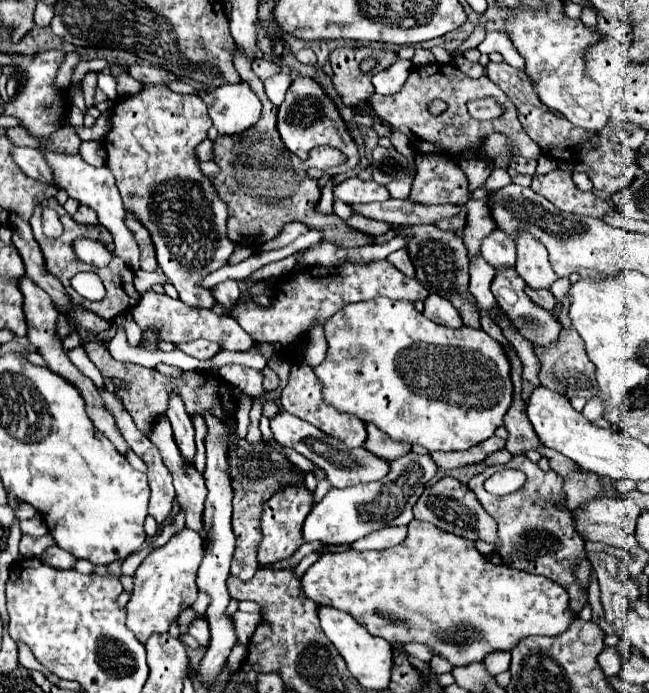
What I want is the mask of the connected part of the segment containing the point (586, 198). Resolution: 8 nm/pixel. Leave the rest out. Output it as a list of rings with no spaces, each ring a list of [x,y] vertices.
[[[559,169],[547,175],[535,175],[531,189],[549,199],[561,211],[589,215],[597,219],[603,219],[609,211],[613,211],[609,201],[593,195],[591,191],[579,191],[571,179],[571,173],[563,173]]]

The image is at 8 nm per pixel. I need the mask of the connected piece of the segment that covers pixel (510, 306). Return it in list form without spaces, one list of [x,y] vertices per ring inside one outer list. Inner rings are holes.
[[[507,269],[507,271],[499,271],[499,273],[495,275],[493,285],[491,285],[491,291],[493,291],[493,295],[495,295],[497,305],[501,307],[501,311],[507,313],[507,317],[511,319],[511,323],[517,327],[517,331],[519,331],[527,341],[531,341],[531,343],[537,345],[537,347],[551,347],[553,341],[559,339],[561,323],[553,317],[551,311],[535,305],[535,303],[527,297],[525,287],[527,287],[525,281],[523,281],[515,271]]]

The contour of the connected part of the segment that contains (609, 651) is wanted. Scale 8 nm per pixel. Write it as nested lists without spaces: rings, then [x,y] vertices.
[[[605,647],[603,653],[599,655],[599,665],[601,665],[601,669],[603,669],[603,673],[605,673],[607,677],[615,677],[615,675],[619,673],[619,669],[623,667],[623,659],[619,657],[617,649]]]

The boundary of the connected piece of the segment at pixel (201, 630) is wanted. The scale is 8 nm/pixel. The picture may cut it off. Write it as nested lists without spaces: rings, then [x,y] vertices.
[[[194,619],[188,629],[188,633],[199,641],[199,645],[203,647],[203,651],[205,651],[207,645],[211,643],[210,629],[207,624],[207,621],[203,619]]]

